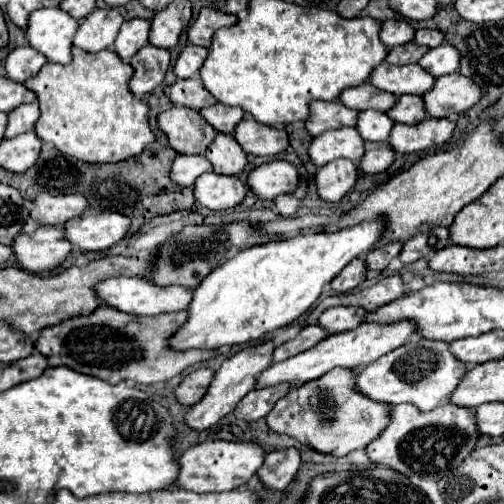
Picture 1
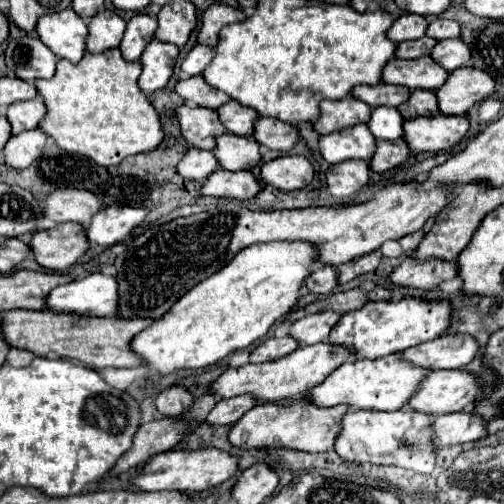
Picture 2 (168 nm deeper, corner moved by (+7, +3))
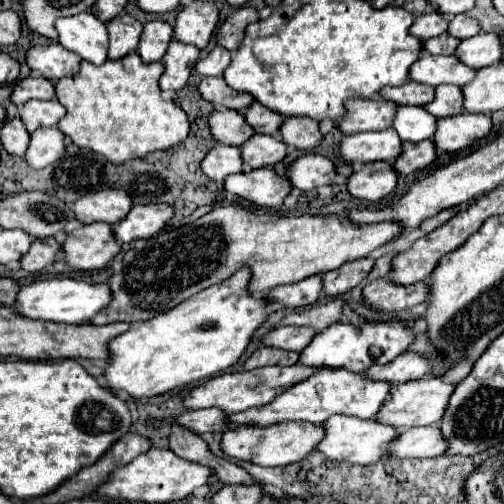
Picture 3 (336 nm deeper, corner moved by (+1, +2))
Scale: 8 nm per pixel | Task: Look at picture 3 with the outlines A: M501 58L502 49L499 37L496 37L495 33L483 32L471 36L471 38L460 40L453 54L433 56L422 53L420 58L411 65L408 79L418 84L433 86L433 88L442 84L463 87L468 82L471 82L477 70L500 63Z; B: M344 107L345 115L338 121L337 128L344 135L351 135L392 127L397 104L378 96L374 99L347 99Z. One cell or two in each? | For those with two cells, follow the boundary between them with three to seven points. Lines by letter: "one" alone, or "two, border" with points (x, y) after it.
A: two, border (453, 53), (462, 63), (476, 70)
B: one

